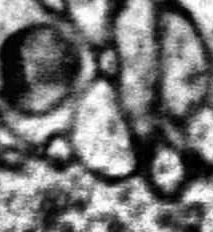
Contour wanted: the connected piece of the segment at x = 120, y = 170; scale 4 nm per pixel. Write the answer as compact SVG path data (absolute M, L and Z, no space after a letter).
M99 78L82 91L68 141L74 147L73 159L87 172L104 180L126 180L139 171L138 148L134 145L134 129L122 106L119 89L111 81L110 84L105 78Z

